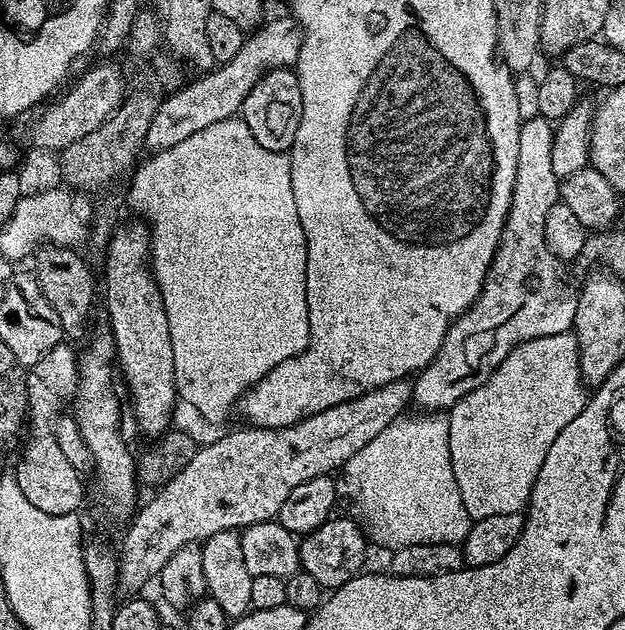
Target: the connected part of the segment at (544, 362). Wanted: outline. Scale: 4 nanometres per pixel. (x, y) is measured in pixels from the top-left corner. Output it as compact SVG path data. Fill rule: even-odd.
M569 331L518 344L508 358L500 362L484 386L472 390L472 394L464 394L464 398L449 409L448 446L452 450L452 474L456 474L456 486L460 486L460 498L464 498L464 510L468 510L471 521L525 509L530 502L536 474L540 474L540 466L544 466L544 458L548 458L552 442L556 442L560 430L564 430L564 426L584 410L587 399L582 361L578 359L578 338Z

